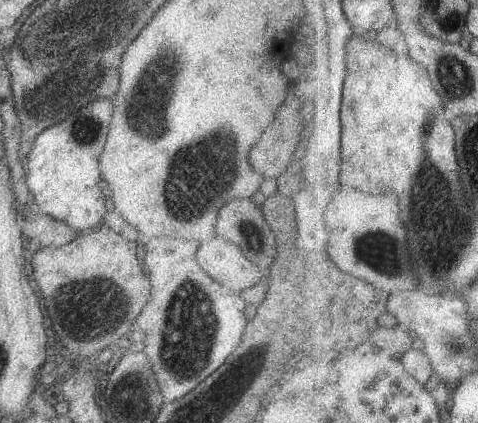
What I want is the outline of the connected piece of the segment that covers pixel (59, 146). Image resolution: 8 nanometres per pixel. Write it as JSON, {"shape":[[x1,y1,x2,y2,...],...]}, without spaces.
{"shape":[[109,99,90,101,63,121,38,133,24,161,26,186,36,209,81,233,98,227,106,211,103,203,107,193,99,188,98,157,105,145,111,109]]}

